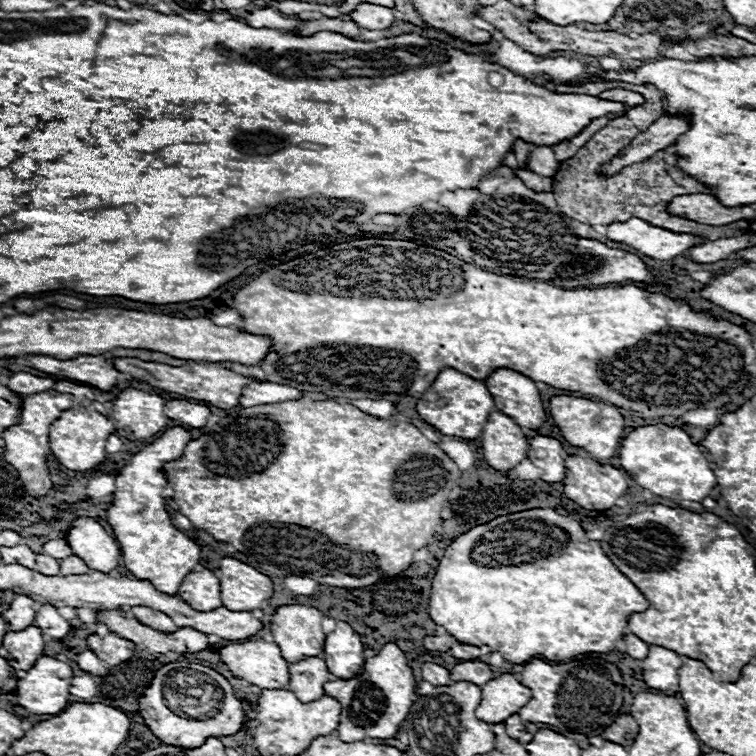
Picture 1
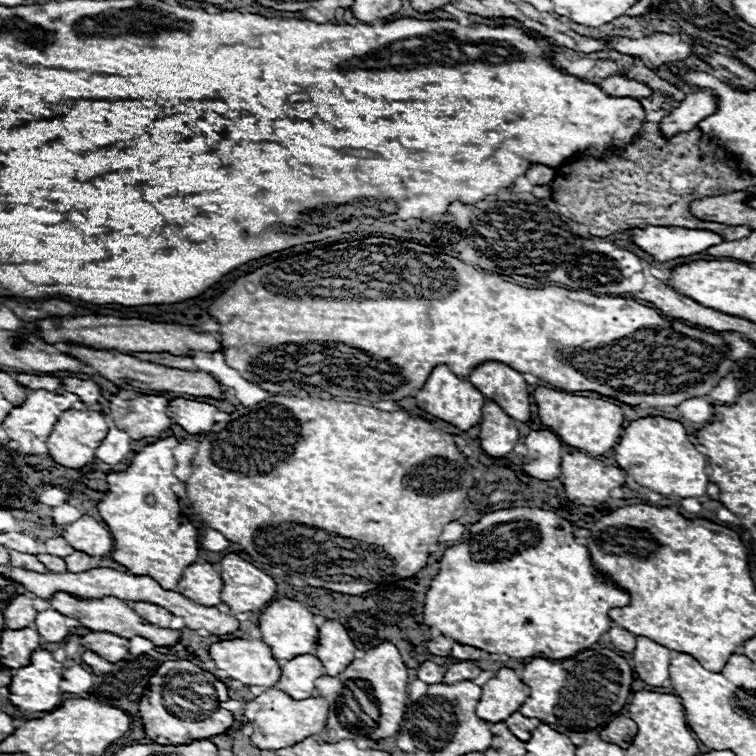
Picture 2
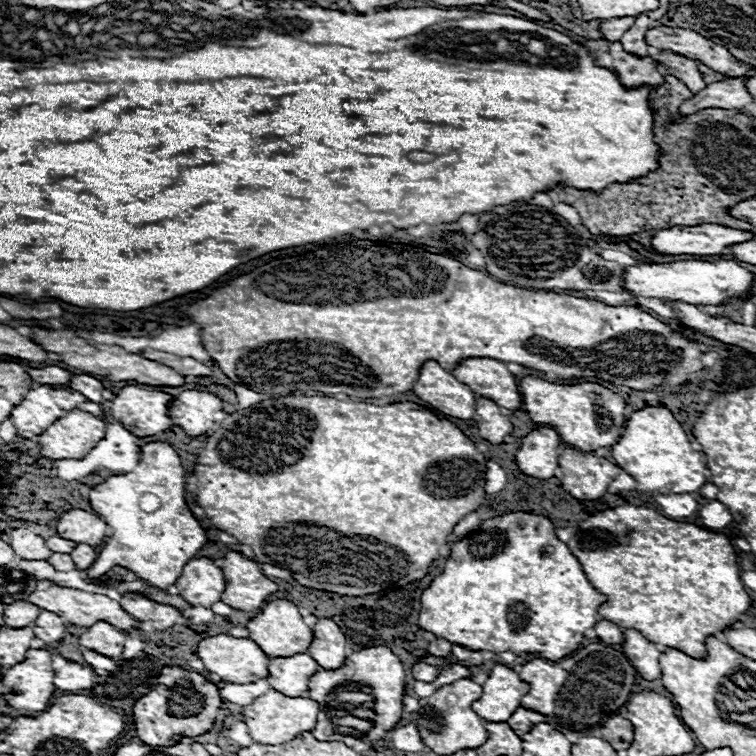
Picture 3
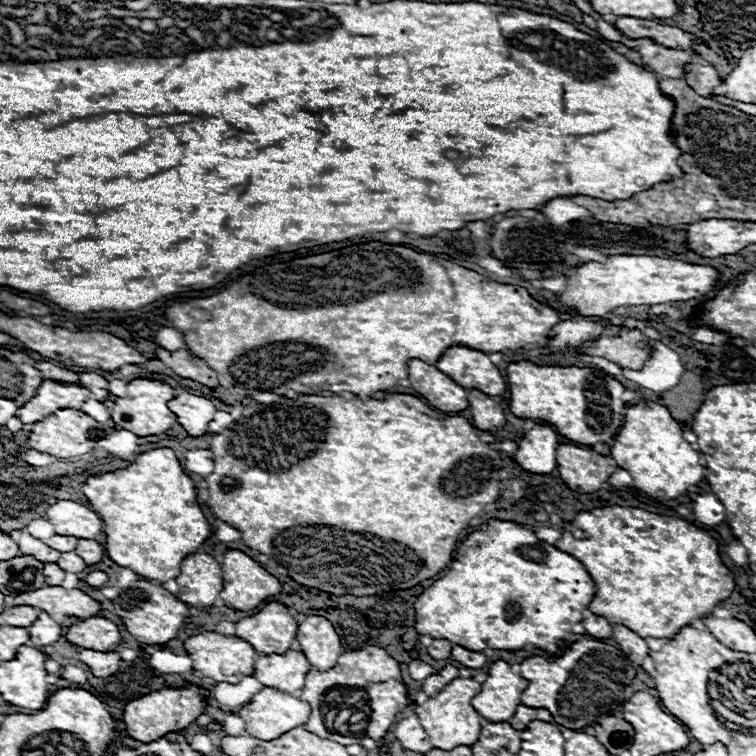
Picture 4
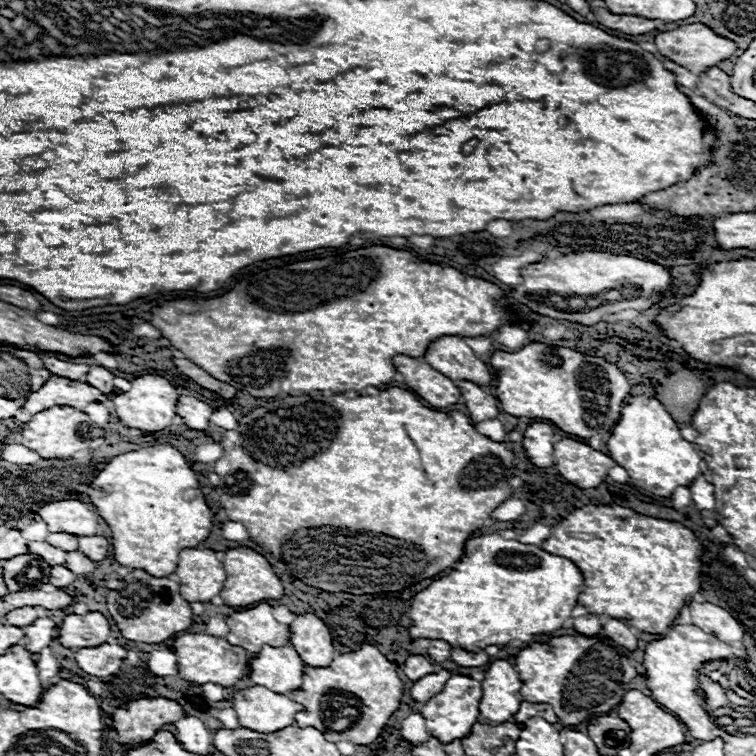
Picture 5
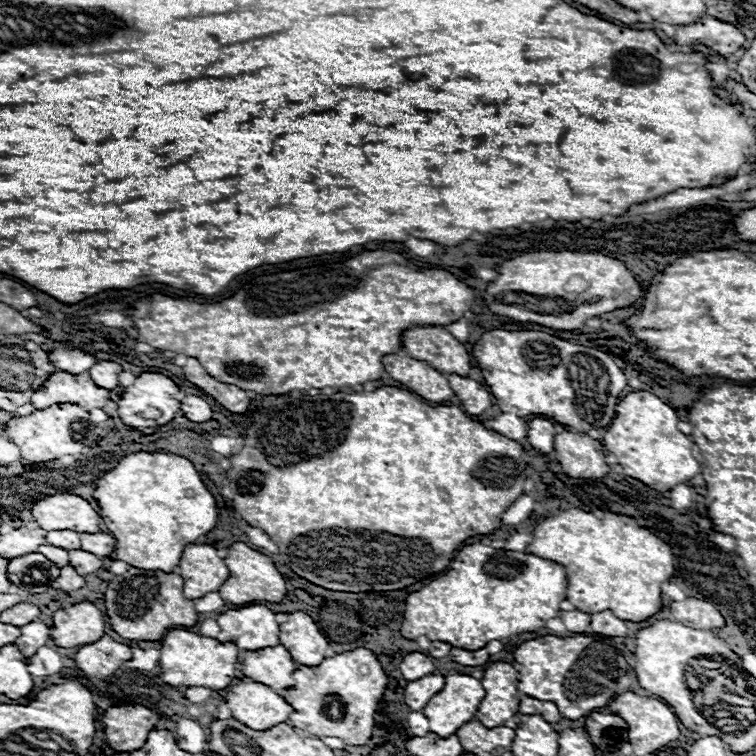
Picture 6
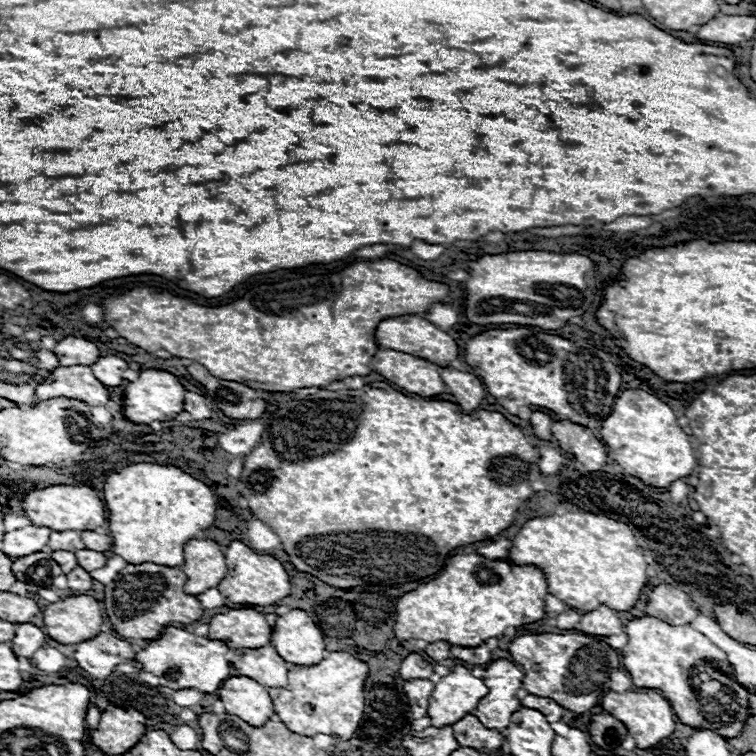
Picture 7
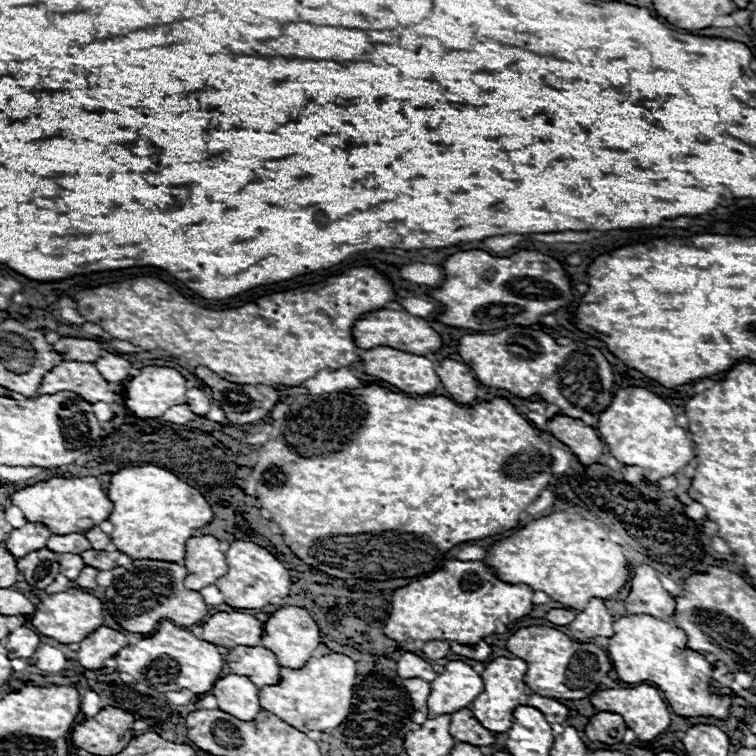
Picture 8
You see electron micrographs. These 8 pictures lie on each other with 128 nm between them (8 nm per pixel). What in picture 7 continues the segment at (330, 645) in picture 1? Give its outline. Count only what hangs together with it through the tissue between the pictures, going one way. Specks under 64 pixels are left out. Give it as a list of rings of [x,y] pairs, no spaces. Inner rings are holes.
[[[290,610],[288,614],[278,616],[270,644],[290,664],[312,666],[328,656],[322,630],[304,610]]]

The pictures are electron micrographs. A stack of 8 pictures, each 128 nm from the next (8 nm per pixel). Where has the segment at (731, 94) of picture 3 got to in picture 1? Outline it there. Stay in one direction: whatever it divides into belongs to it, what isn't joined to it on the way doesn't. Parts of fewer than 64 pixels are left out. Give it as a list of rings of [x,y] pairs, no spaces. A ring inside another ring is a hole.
[[[660,116],[654,124],[650,124],[646,132],[640,132],[618,156],[614,156],[614,160],[602,164],[600,172],[604,176],[614,176],[624,166],[646,160],[646,156],[656,154],[656,150],[670,146],[678,136],[682,136],[682,132],[688,130],[688,126],[688,120],[682,116]]]

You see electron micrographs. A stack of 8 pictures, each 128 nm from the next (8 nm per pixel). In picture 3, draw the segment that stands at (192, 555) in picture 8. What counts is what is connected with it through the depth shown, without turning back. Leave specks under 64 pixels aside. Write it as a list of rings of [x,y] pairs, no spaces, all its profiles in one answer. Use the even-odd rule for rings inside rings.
[[[194,558],[184,566],[176,586],[178,594],[188,600],[188,604],[210,608],[220,600],[226,580],[210,558]]]

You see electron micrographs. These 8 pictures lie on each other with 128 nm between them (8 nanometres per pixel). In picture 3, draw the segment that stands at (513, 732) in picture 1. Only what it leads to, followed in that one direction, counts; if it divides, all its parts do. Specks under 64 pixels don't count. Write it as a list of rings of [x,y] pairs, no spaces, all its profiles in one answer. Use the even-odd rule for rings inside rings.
[[[518,708],[518,710],[510,716],[508,724],[510,724],[510,728],[514,728],[514,732],[516,732],[518,736],[522,736],[522,734],[530,732],[530,728],[532,728],[534,724],[538,724],[538,720],[548,720],[548,718],[546,718],[544,714],[540,714],[540,712],[530,712],[530,710]]]

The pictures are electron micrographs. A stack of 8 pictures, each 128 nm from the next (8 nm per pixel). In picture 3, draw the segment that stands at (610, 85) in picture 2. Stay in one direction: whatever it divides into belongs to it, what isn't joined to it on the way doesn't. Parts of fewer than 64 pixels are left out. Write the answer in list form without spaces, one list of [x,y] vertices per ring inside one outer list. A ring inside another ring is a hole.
[[[610,42],[610,54],[614,58],[612,70],[620,78],[626,88],[638,86],[658,86],[662,84],[662,76],[656,72],[656,62],[652,58],[636,58],[622,50],[620,42]]]

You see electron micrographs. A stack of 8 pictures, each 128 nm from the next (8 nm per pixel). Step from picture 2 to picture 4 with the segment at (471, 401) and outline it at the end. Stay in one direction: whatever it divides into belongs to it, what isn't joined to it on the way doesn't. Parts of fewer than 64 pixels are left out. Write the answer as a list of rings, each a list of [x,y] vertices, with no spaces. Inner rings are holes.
[[[422,360],[408,362],[410,386],[442,412],[462,412],[468,408],[468,392],[436,366]]]

